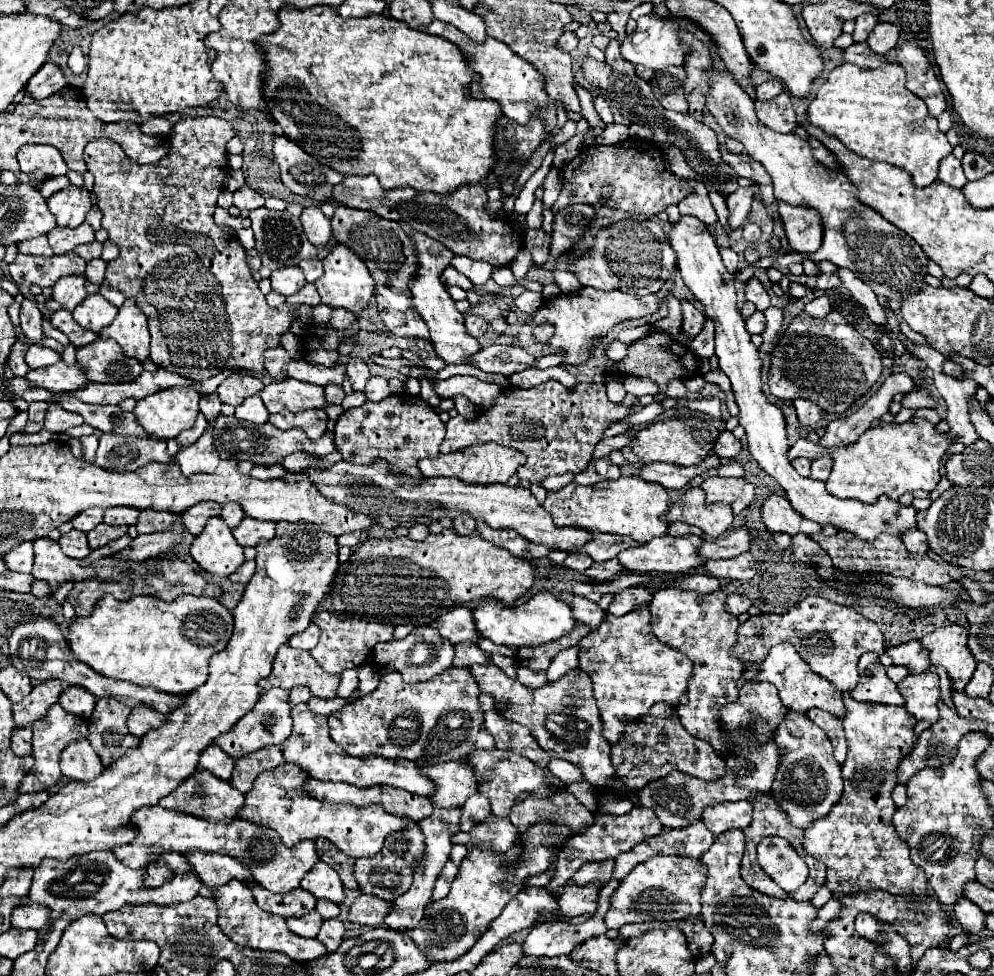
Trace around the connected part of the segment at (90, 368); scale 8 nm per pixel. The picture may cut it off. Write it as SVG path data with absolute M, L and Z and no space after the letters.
M98 340L90 346L76 350L78 364L84 366L90 382L122 384L134 382L142 374L142 362L122 354L122 348L114 340Z

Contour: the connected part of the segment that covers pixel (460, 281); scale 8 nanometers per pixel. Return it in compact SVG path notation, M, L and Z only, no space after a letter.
M448 266L448 268L442 272L440 280L442 280L444 286L460 286L462 290L470 290L470 288L472 288L472 282L470 282L464 274L456 272L452 266Z

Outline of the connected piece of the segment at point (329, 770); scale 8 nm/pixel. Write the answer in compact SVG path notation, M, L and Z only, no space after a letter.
M298 704L291 707L291 717L294 720L294 730L290 738L286 738L284 746L284 758L302 770L306 770L314 780L330 780L330 782L348 782L358 788L370 788L370 786L394 786L408 790L412 794L428 796L434 792L434 782L430 782L426 776L420 774L418 766L414 762L402 762L390 760L390 758L378 758L378 756L364 756L354 758L346 754L328 734L328 718L320 714L312 714L306 704Z

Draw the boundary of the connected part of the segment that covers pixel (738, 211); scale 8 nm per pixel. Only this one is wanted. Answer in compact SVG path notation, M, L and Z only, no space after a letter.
M738 188L738 190L734 190L734 194L730 194L728 198L726 198L726 204L728 204L728 212L730 212L730 216L728 216L728 220L730 220L730 226L736 230L736 228L740 228L744 222L746 222L746 218L748 218L748 212L750 212L750 204L752 204L752 200L754 200L754 192L756 192L756 188Z

